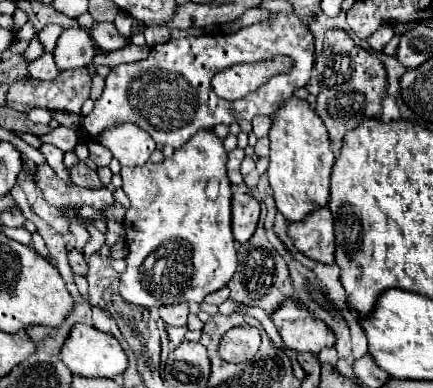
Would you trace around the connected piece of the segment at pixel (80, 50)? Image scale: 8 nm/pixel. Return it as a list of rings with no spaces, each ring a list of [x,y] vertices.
[[[81,27],[65,29],[57,41],[57,47],[53,51],[55,65],[59,71],[67,69],[79,69],[87,67],[95,57],[95,43],[91,41],[89,33]]]

